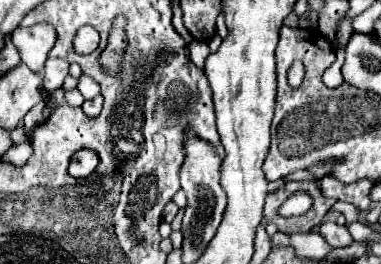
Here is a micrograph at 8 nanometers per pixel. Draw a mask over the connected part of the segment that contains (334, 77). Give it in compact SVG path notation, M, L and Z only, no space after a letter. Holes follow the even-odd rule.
M344 48L336 54L334 64L324 72L324 84L326 84L328 88L334 88L334 86L338 86L338 84L342 84L342 82L344 82L342 74L340 74L342 62L344 62ZM326 80L328 80L328 82L326 82Z

